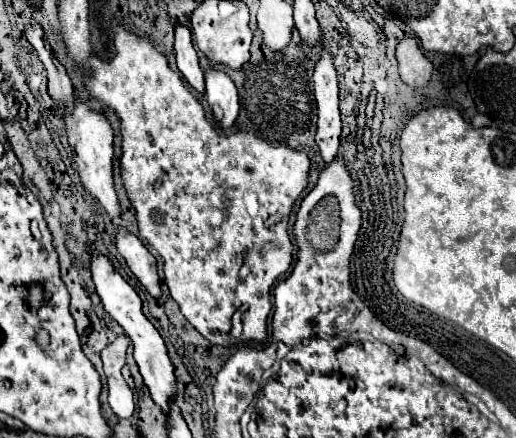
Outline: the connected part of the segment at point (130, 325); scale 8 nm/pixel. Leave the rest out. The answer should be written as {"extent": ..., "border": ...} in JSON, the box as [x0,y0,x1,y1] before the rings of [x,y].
{"extent":[90,251,176,411],"border":[[[96,251],[90,253],[90,273],[92,273],[92,281],[96,285],[96,293],[104,305],[104,309],[108,311],[108,315],[120,323],[120,327],[126,331],[126,335],[132,341],[134,347],[134,359],[136,365],[140,369],[140,375],[144,379],[144,383],[150,389],[150,395],[154,399],[156,405],[162,407],[162,411],[168,411],[168,399],[174,397],[176,393],[176,379],[174,379],[174,367],[172,361],[166,353],[166,345],[158,333],[158,329],[144,317],[142,313],[142,301],[138,297],[138,293],[134,291],[134,287],[130,287],[126,283],[126,279],[114,269],[112,261],[106,255],[100,255]]]}

